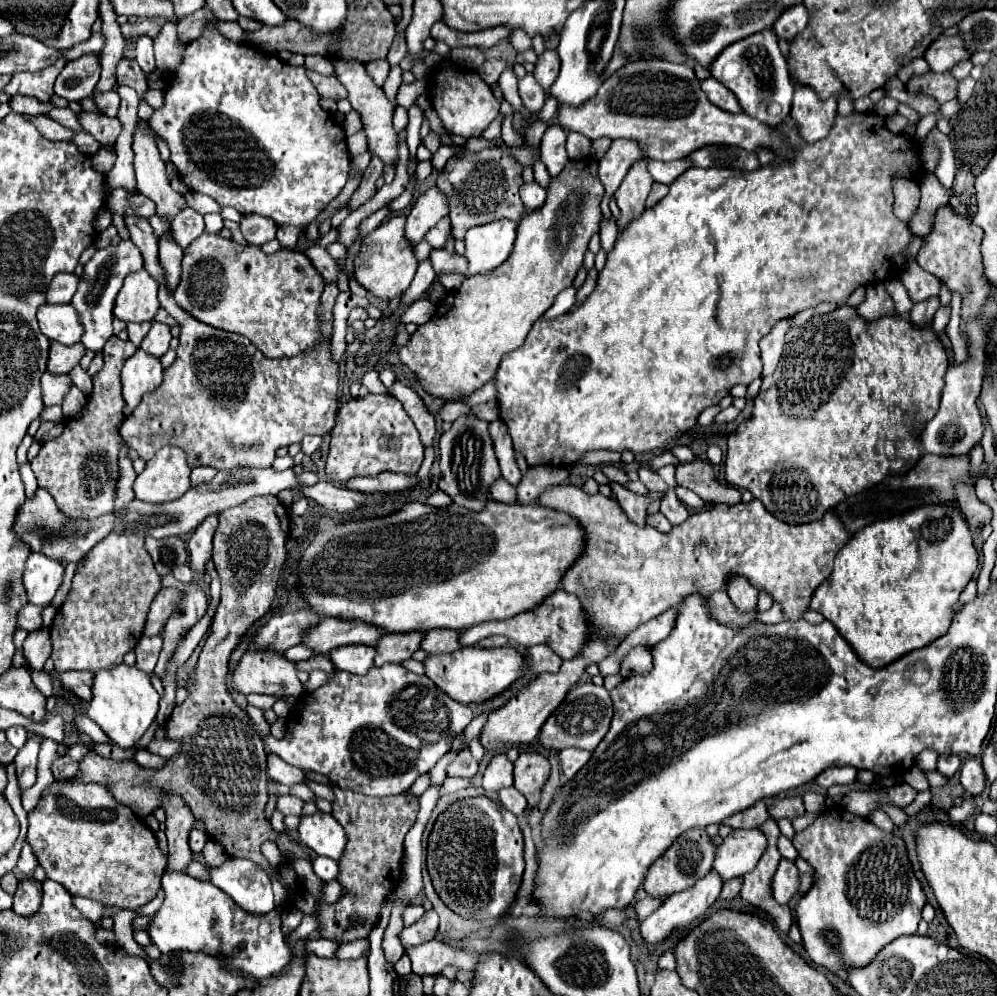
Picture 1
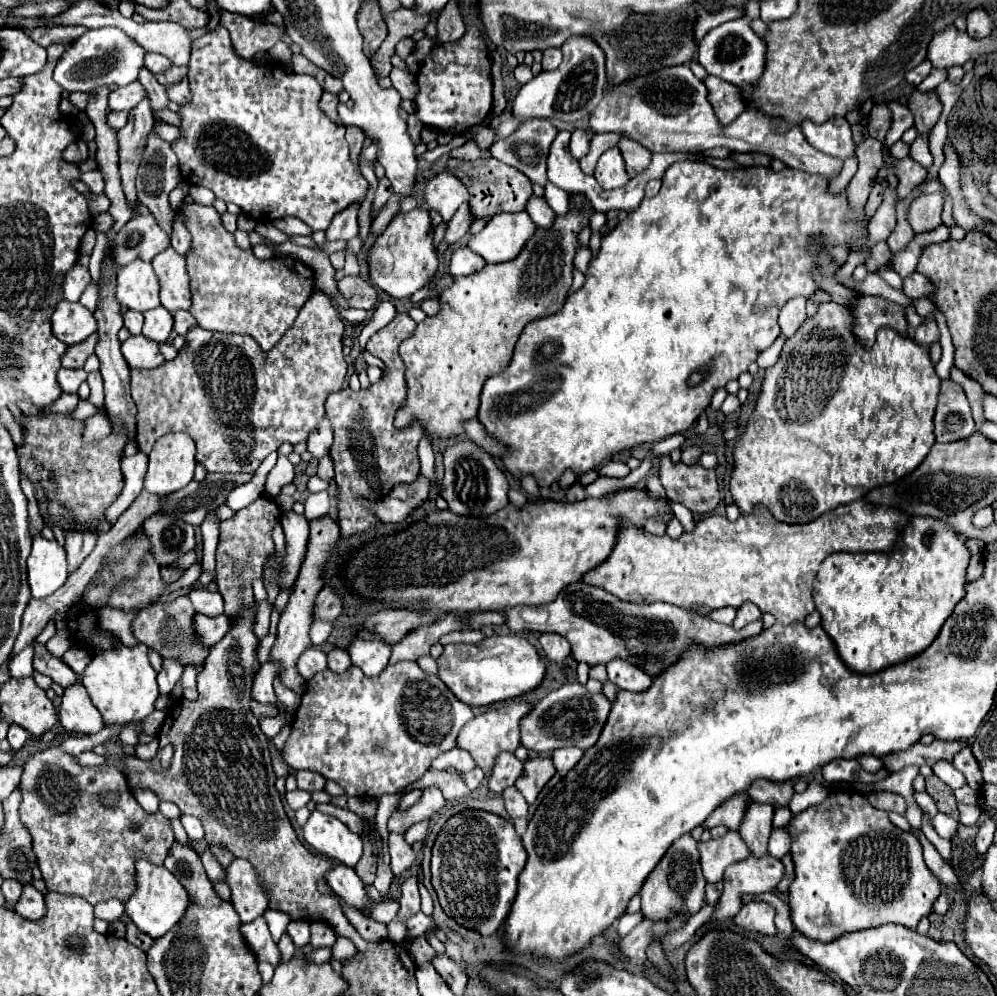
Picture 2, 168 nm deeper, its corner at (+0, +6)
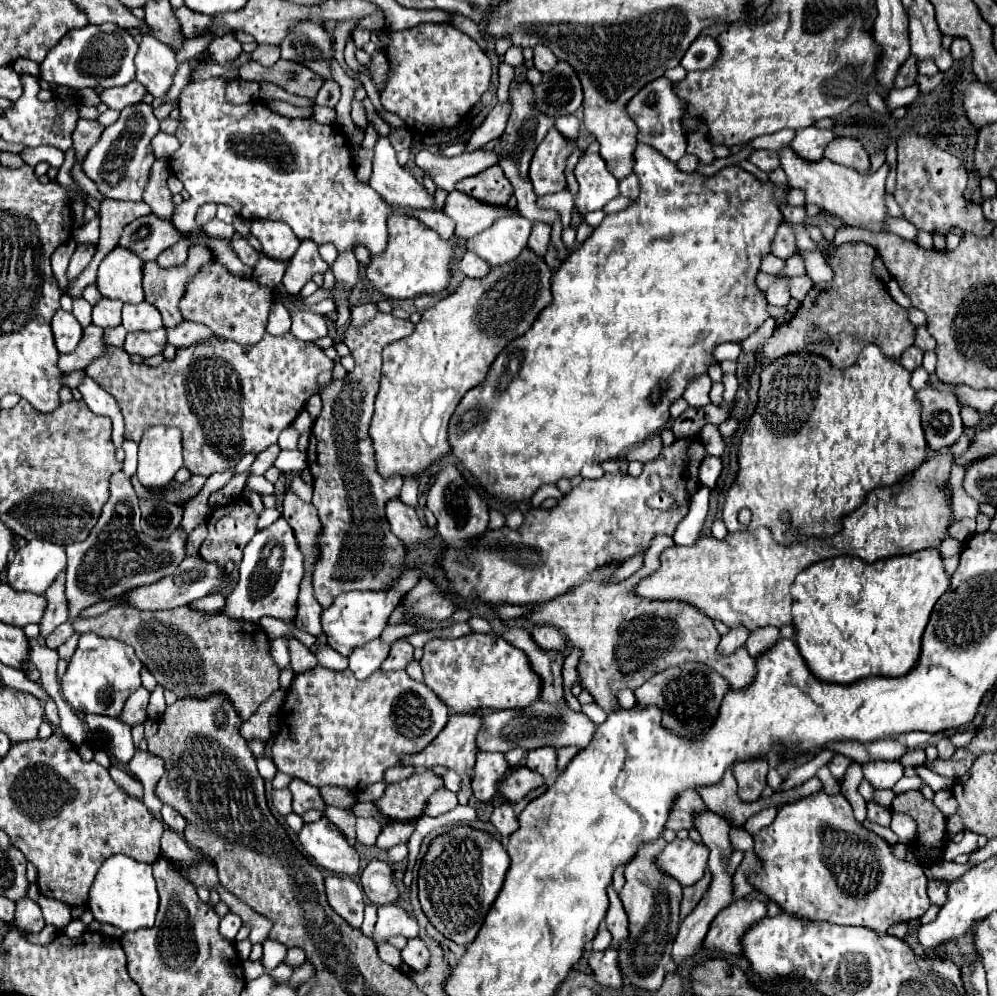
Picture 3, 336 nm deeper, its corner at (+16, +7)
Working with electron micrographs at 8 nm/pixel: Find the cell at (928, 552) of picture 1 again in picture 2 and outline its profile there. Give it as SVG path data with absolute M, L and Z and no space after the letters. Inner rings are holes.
M932 516L910 518L908 526L898 534L894 548L888 552L836 552L828 556L814 582L814 602L822 616L824 630L834 640L840 658L848 668L860 674L874 674L920 654L932 644L942 624L964 596L964 576L970 556L966 540L962 540L948 522Z

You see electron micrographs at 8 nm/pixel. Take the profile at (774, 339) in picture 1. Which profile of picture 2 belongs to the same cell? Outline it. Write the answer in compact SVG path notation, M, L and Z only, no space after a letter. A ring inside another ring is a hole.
M798 296L788 300L780 310L780 318L778 318L780 336L790 338L804 324L804 320L806 320L806 298Z

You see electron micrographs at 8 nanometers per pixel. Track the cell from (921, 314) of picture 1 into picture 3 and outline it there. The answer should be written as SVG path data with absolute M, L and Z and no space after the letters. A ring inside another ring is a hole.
M914 345L910 347L910 349L906 349L904 353L902 353L902 357L900 357L900 361L898 361L906 371L914 371L914 369L918 369L920 365L922 365L922 353L920 353L920 349L916 349Z

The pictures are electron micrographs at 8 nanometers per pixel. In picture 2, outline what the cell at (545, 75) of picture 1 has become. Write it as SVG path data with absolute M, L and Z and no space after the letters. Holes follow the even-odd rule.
M548 48L544 50L544 58L542 58L542 70L556 70L562 62L562 52L560 48Z

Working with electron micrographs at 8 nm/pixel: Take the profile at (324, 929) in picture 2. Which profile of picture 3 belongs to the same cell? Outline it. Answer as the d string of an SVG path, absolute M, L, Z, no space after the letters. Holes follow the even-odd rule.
M296 947L288 949L286 959L284 959L284 963L286 963L286 965L290 965L290 967L300 967L304 961L306 961L304 951L302 951L302 949L296 949Z

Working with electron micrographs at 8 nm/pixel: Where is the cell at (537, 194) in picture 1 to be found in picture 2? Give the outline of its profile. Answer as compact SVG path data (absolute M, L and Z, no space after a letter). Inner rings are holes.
M536 194L530 196L530 200L528 200L528 204L526 204L526 212L528 212L530 218L534 220L534 224L536 224L536 226L542 226L542 228L552 226L554 218L556 218L556 214L554 214L554 210L548 206L546 198L544 198L544 196L536 196Z

